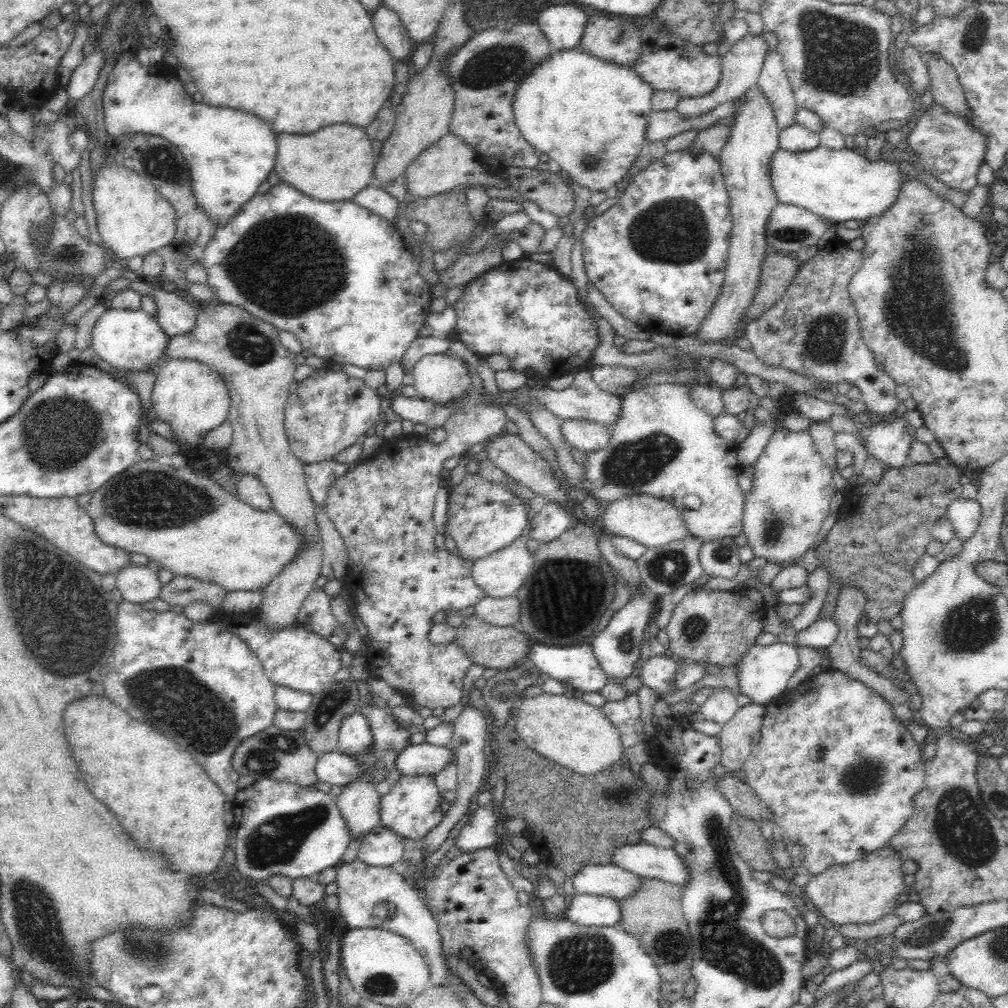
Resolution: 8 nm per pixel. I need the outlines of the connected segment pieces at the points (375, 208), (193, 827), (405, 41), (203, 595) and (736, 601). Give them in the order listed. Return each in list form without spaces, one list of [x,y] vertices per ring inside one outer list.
[[[372,184],[362,188],[360,192],[356,192],[351,200],[361,208],[371,210],[373,214],[386,218],[392,223],[397,220],[398,201],[390,196],[389,192],[378,189]]]
[[[105,695],[86,696],[68,704],[64,710],[64,726],[72,756],[76,758],[90,792],[116,814],[120,826],[136,838],[140,848],[162,852],[172,864],[172,870],[188,876],[208,874],[220,866],[228,827],[224,822],[225,798],[220,787],[210,780],[200,764],[192,760],[186,748],[180,748],[152,726],[132,720],[132,716],[120,710]]]
[[[382,5],[371,13],[372,26],[380,42],[396,60],[411,59],[415,44],[410,40],[400,17],[390,8]]]
[[[176,576],[160,589],[158,597],[170,606],[188,606],[194,601],[206,601],[216,609],[225,601],[227,590],[211,580],[191,576]]]
[[[698,589],[684,595],[672,610],[669,623],[665,626],[669,642],[666,645],[674,657],[687,661],[710,662],[729,667],[746,652],[748,647],[757,644],[758,635],[764,630],[762,619],[766,608],[746,597],[744,591],[719,591]]]

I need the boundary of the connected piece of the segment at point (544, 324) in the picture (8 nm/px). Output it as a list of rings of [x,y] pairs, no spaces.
[[[521,258],[503,260],[498,267],[472,280],[453,307],[457,314],[453,334],[468,350],[481,357],[492,354],[508,356],[512,369],[518,372],[525,370],[530,377],[551,379],[568,372],[582,371],[598,347],[598,331],[590,313],[580,305],[574,284],[569,278],[560,276],[554,266]]]

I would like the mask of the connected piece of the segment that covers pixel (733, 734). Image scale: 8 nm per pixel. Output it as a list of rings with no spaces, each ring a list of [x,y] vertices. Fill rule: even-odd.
[[[750,703],[740,707],[734,718],[723,726],[722,733],[718,736],[722,750],[721,765],[726,771],[730,771],[730,774],[742,776],[744,764],[751,754],[752,736],[760,731],[761,725],[768,719],[767,712],[765,706]]]

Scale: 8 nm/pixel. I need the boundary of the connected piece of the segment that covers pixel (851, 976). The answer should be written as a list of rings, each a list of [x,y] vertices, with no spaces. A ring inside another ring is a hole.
[[[857,960],[850,964],[849,967],[843,968],[843,970],[834,970],[832,974],[828,974],[824,978],[824,981],[817,986],[816,996],[814,998],[814,1005],[824,995],[836,992],[838,989],[848,985],[854,985],[864,976],[870,974],[877,969],[877,964],[872,964],[868,960]]]

